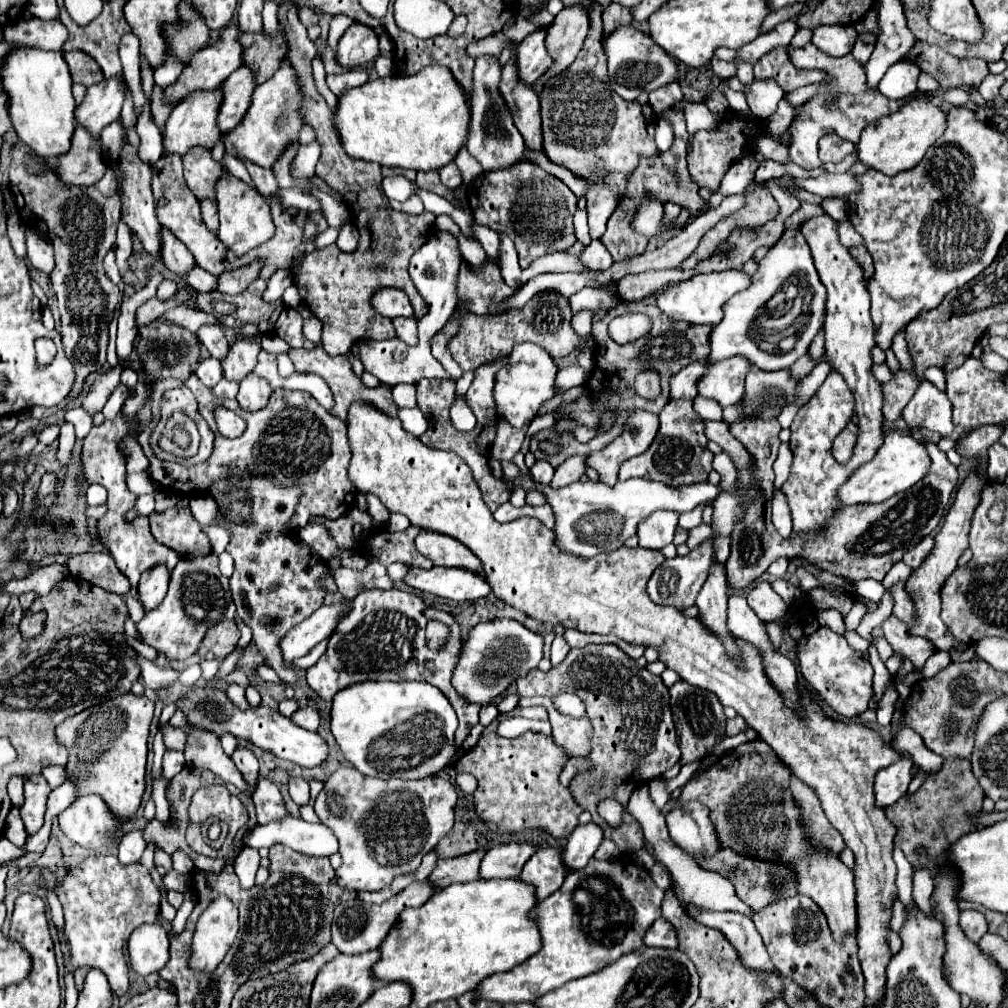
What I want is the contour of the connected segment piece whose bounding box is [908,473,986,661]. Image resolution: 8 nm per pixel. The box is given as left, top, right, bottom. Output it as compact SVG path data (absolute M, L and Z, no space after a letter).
M978 473L968 475L968 479L960 485L958 493L956 493L956 501L950 507L942 529L936 535L936 549L934 553L926 559L926 563L922 563L922 567L918 567L916 571L912 571L910 579L908 579L908 591L914 599L916 605L916 613L920 617L920 621L908 631L910 636L922 636L931 639L937 649L947 651L952 657L952 661L970 661L974 657L974 645L964 645L960 641L954 639L954 635L946 629L944 621L940 619L940 587L944 583L944 579L950 575L950 571L954 571L958 557L964 553L964 549L968 547L968 529L970 529L970 515L974 511L974 507L978 505L978 495L984 487L984 479Z

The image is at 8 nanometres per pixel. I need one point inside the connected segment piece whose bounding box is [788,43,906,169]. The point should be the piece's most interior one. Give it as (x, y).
(846, 104)

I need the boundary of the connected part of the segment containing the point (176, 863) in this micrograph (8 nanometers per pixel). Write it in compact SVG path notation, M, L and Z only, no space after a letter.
M174 853L172 855L172 867L178 871L178 873L190 873L192 871L192 861L188 859L188 855L184 855L184 853Z

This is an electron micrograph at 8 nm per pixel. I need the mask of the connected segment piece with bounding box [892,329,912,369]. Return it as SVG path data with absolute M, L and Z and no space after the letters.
M902 329L902 331L898 331L898 335L894 337L894 341L892 341L892 351L894 351L894 355L896 355L896 359L904 365L904 367L910 367L912 369L912 363L910 363L910 355L906 355L906 331Z

